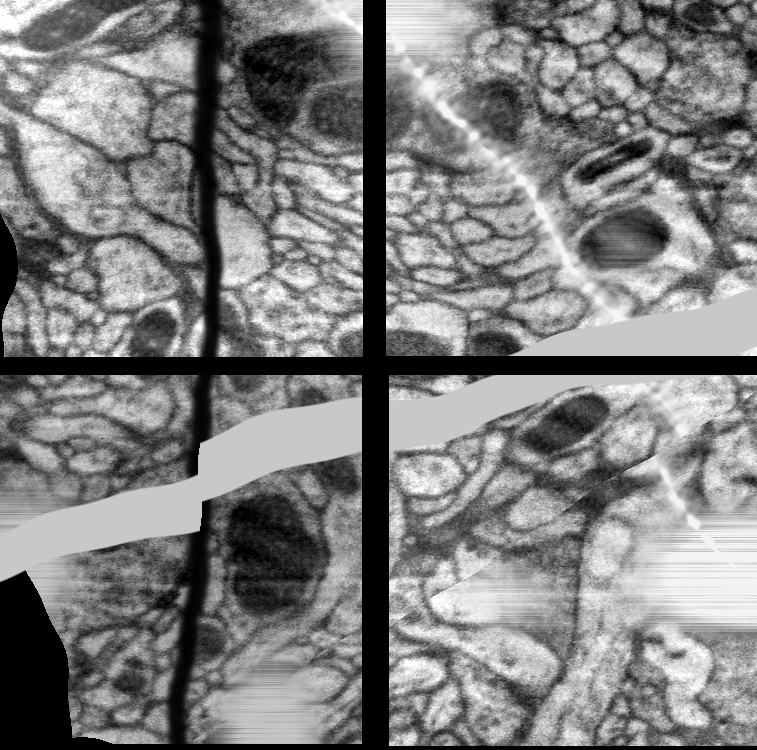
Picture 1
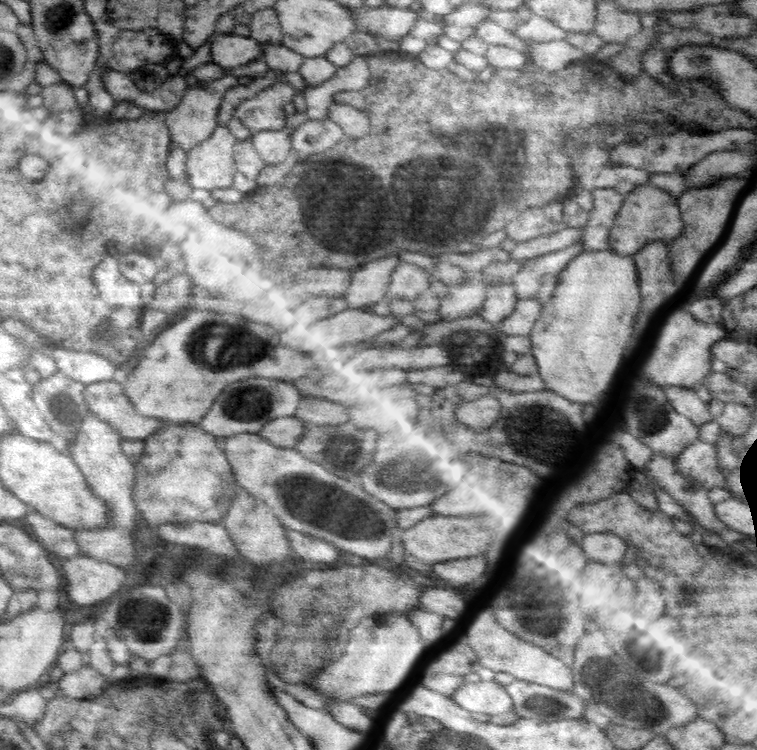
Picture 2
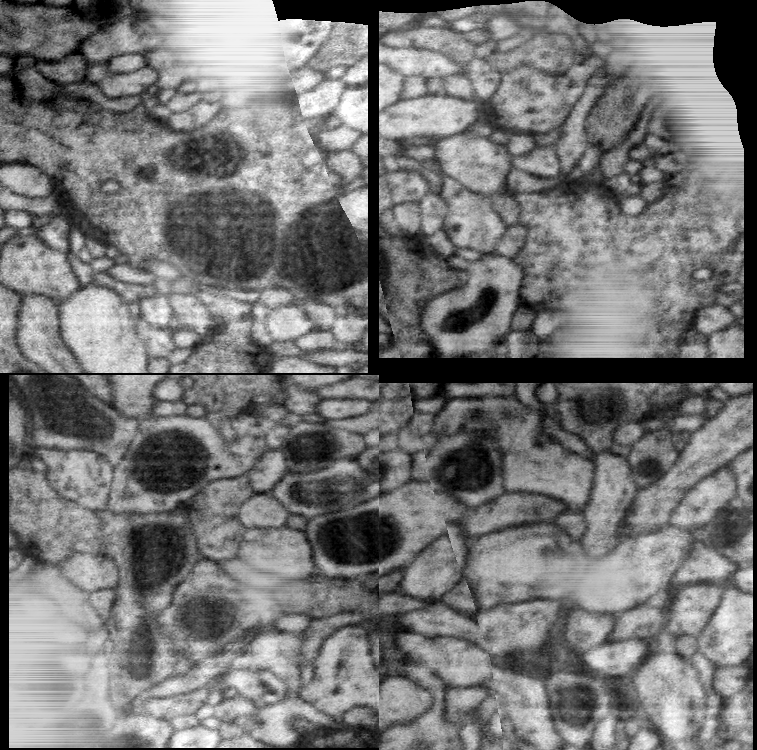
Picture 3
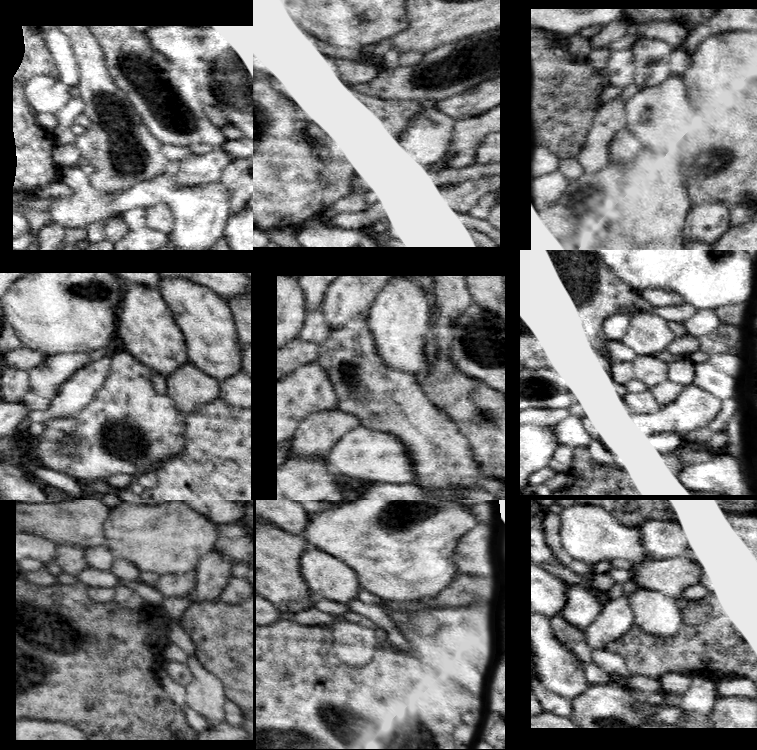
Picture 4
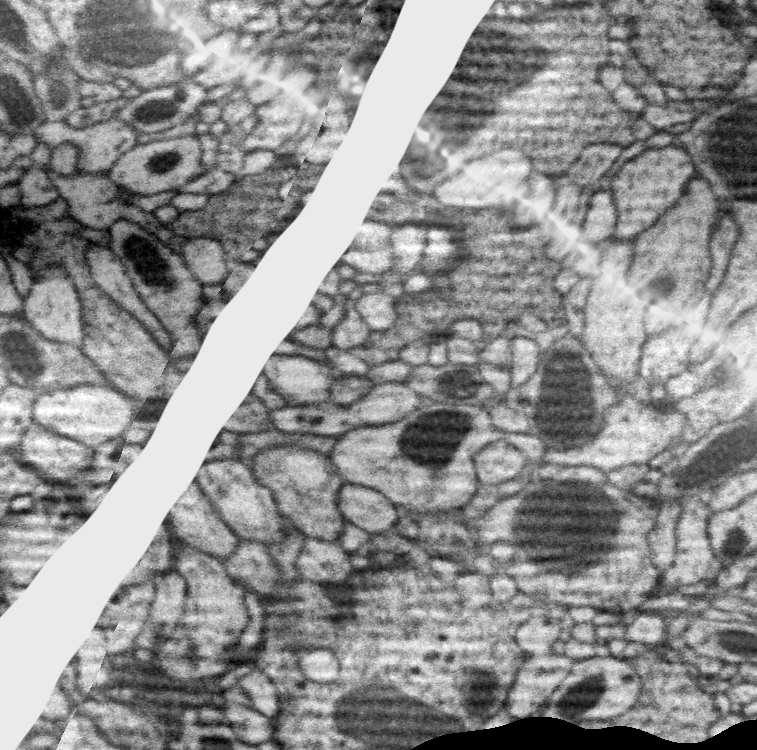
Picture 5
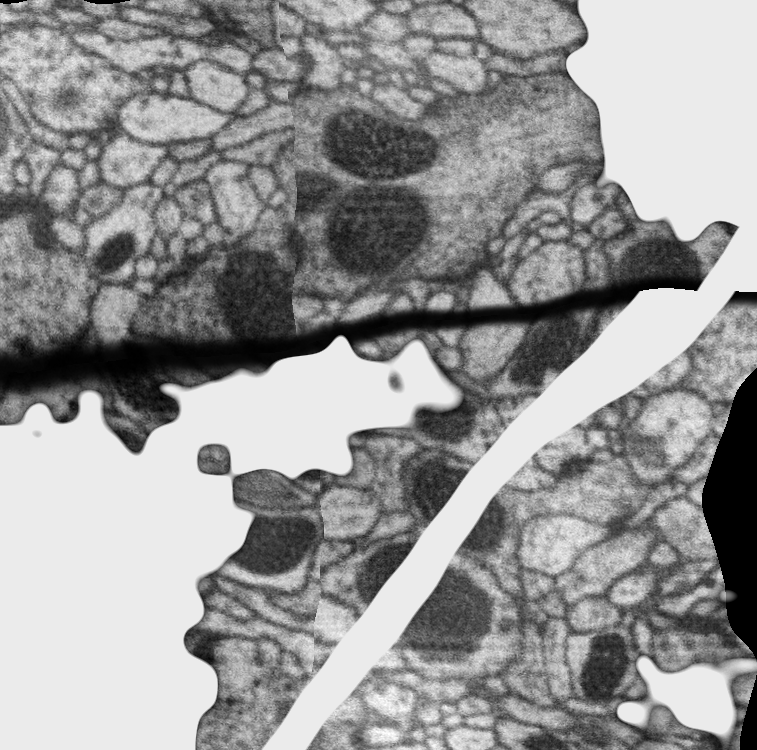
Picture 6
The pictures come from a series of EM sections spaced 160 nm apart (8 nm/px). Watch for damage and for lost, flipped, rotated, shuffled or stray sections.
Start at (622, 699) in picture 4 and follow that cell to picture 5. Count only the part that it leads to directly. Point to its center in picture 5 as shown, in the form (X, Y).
(348, 389)

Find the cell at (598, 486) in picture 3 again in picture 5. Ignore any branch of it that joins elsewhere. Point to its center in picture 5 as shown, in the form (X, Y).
(53, 306)

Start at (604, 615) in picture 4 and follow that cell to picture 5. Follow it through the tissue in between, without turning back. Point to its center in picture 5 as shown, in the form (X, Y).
(353, 331)

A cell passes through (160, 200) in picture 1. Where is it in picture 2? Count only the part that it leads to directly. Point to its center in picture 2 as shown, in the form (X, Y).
(655, 275)

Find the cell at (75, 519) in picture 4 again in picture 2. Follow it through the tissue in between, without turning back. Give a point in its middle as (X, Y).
(574, 10)

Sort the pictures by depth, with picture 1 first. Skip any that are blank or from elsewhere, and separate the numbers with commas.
1, 2, 3, 6, 5, 4

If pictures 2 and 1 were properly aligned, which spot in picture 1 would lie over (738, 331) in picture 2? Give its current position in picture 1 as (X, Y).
(58, 268)

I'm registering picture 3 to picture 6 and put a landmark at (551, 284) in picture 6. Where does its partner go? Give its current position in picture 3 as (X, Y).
(39, 287)

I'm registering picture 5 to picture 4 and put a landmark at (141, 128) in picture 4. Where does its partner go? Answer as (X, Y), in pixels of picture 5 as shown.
(28, 93)

